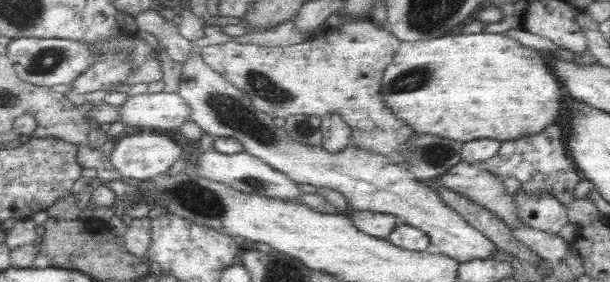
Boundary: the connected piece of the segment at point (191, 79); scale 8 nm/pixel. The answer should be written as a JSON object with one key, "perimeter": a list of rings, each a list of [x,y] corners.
{"perimeter":[[[207,26],[206,36],[198,42],[191,42],[191,59],[183,64],[177,91],[190,109],[190,118],[204,134],[238,140],[244,152],[259,158],[297,184],[312,184],[340,193],[351,211],[387,212],[397,216],[402,224],[425,232],[440,254],[457,260],[460,265],[471,260],[492,259],[500,251],[459,212],[450,208],[435,190],[418,183],[407,168],[390,162],[386,156],[358,149],[352,144],[341,153],[330,154],[321,146],[294,142],[284,128],[274,125],[271,116],[260,112],[241,90],[214,72],[200,57],[202,46],[222,45],[228,40],[232,38],[226,36],[219,26]]]}

